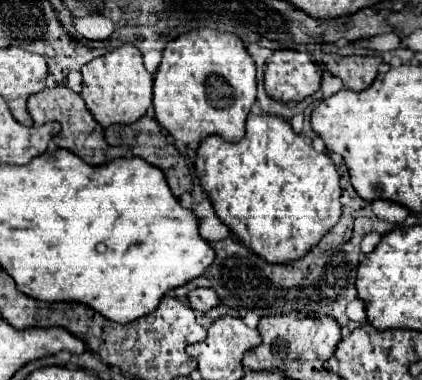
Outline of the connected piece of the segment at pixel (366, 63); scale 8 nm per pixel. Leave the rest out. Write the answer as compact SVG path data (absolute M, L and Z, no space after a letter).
M324 54L322 62L326 68L338 76L346 88L350 90L366 90L376 74L378 66L382 64L380 56L338 56L338 54Z

